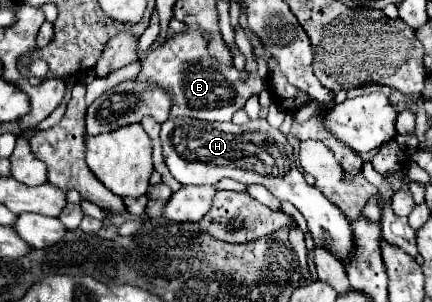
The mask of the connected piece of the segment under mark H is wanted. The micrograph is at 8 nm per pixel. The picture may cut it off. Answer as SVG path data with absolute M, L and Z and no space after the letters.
M176 116L162 122L160 140L166 166L178 182L216 184L222 178L232 178L244 184L264 184L278 200L288 200L302 212L314 246L322 244L322 248L330 248L338 260L346 260L354 252L354 230L348 218L304 180L304 174L296 168L288 138L280 130L274 130L264 118L236 126L234 122L204 122Z

